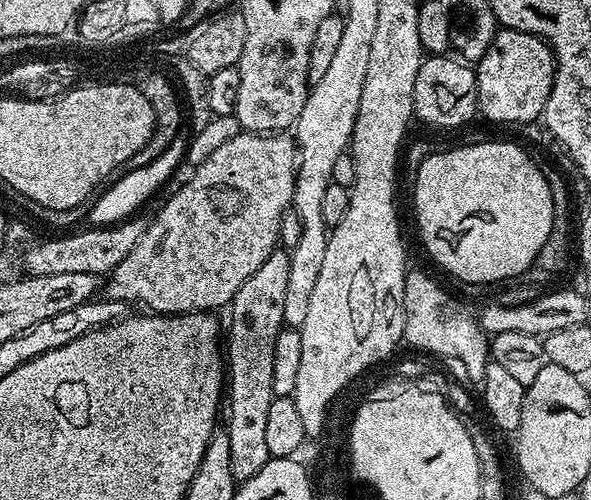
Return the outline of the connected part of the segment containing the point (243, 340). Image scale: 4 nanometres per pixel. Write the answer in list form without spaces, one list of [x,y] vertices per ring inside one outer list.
[[[283,249],[271,252],[269,258],[241,285],[231,301],[229,351],[227,350],[227,404],[231,473],[237,481],[251,478],[270,460],[266,446],[266,412],[274,397],[274,344],[284,328],[286,284],[289,283],[290,254]]]

